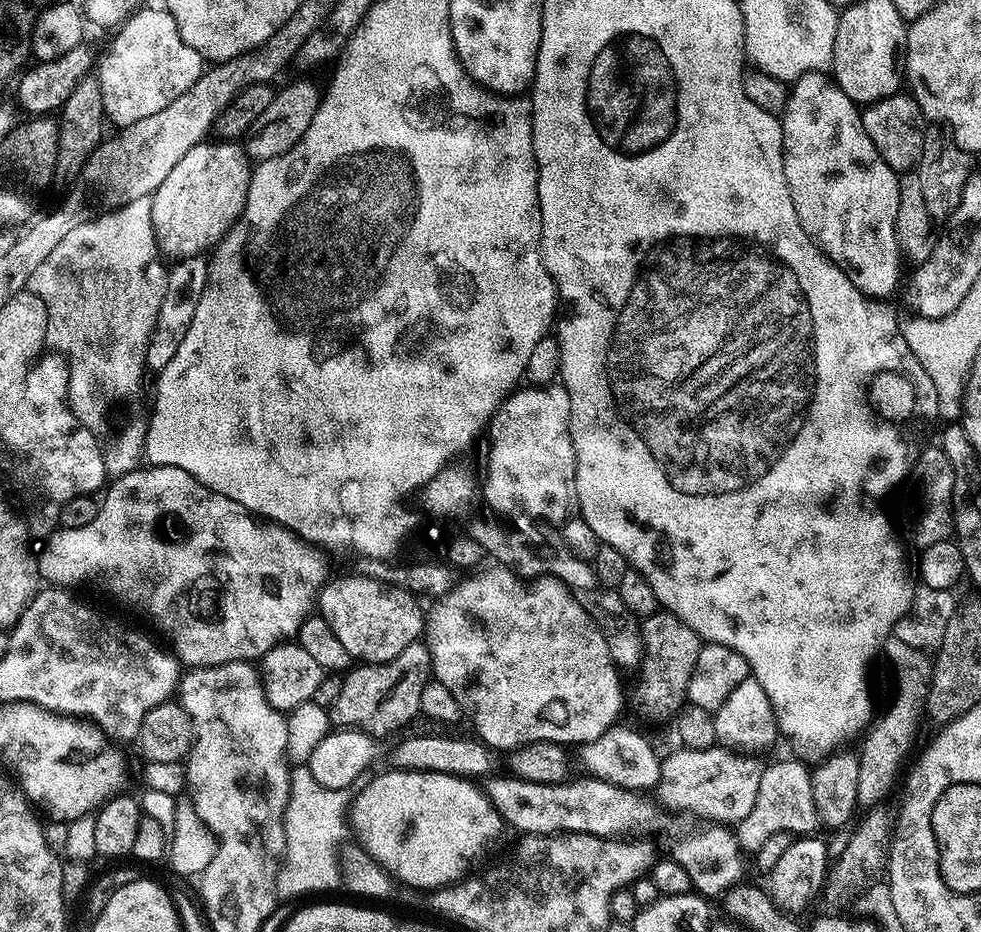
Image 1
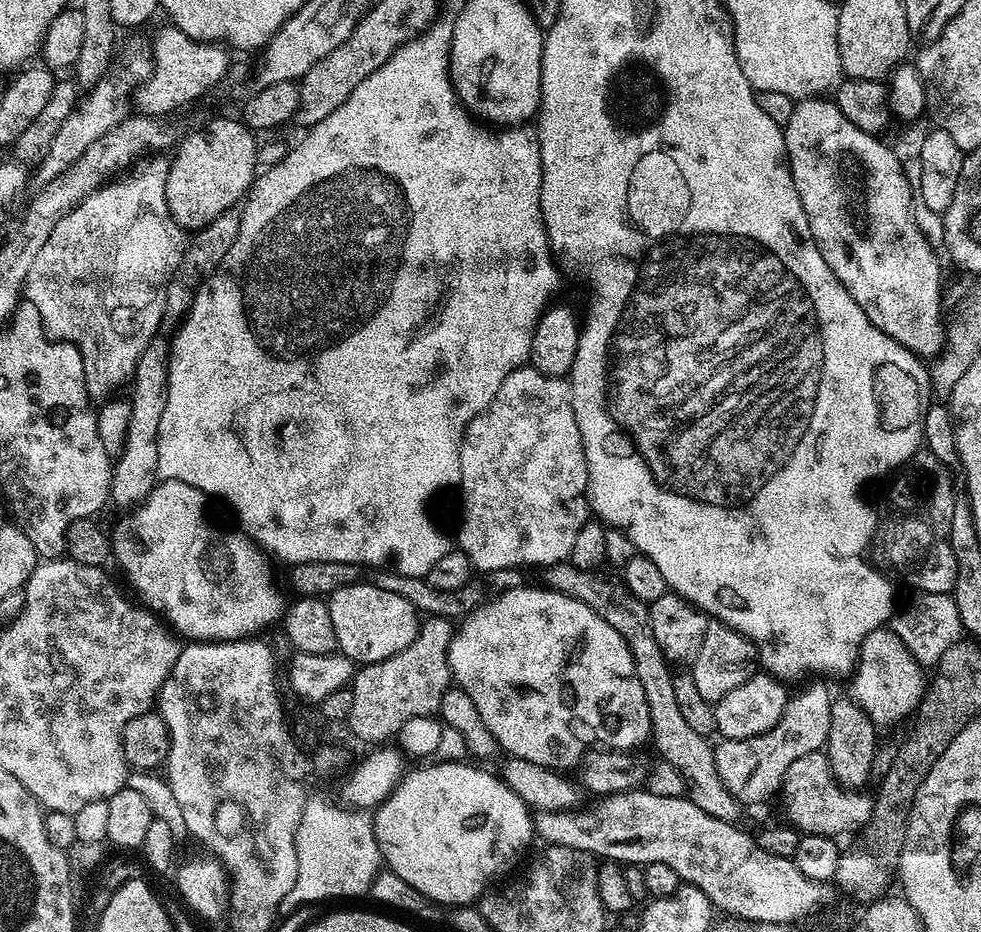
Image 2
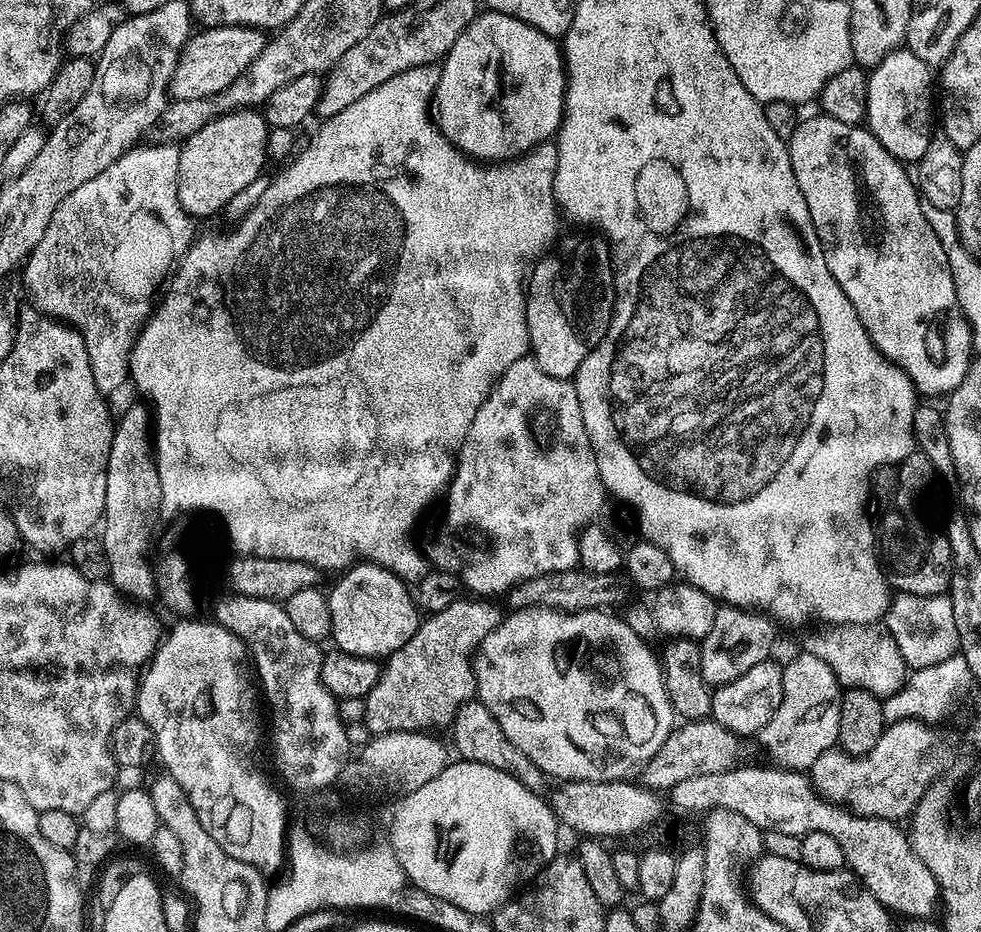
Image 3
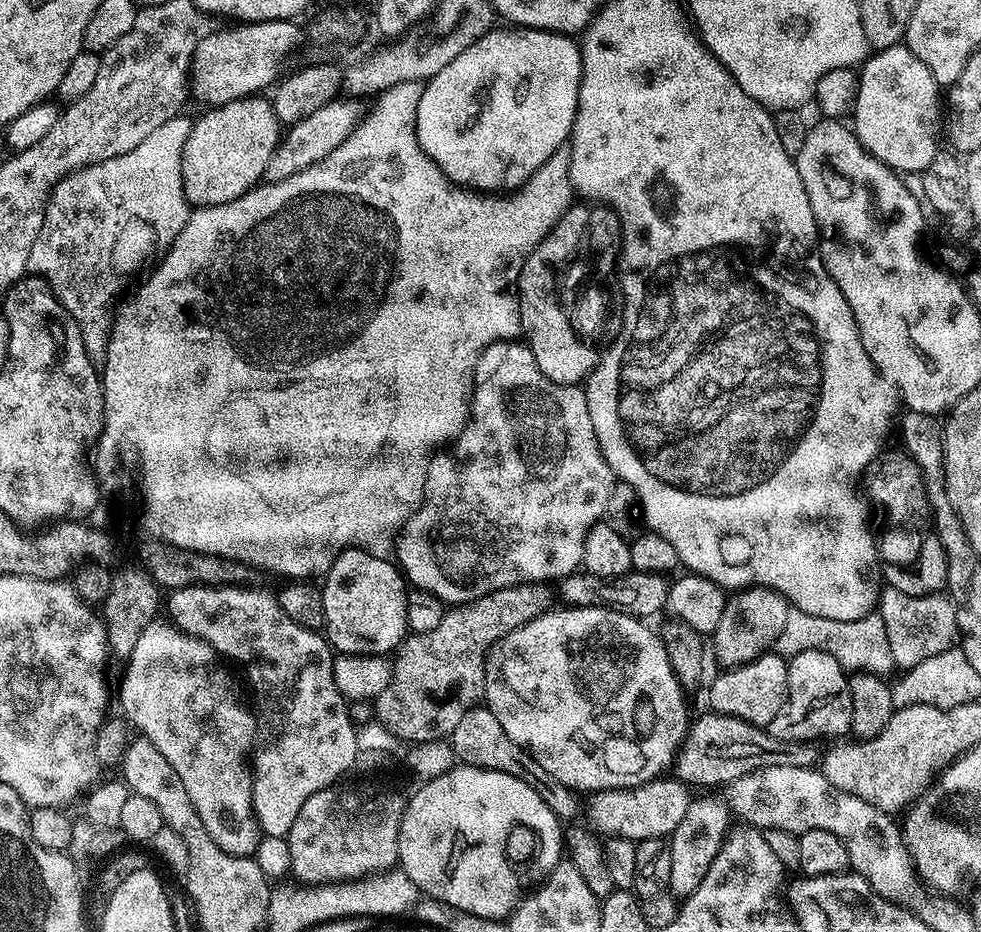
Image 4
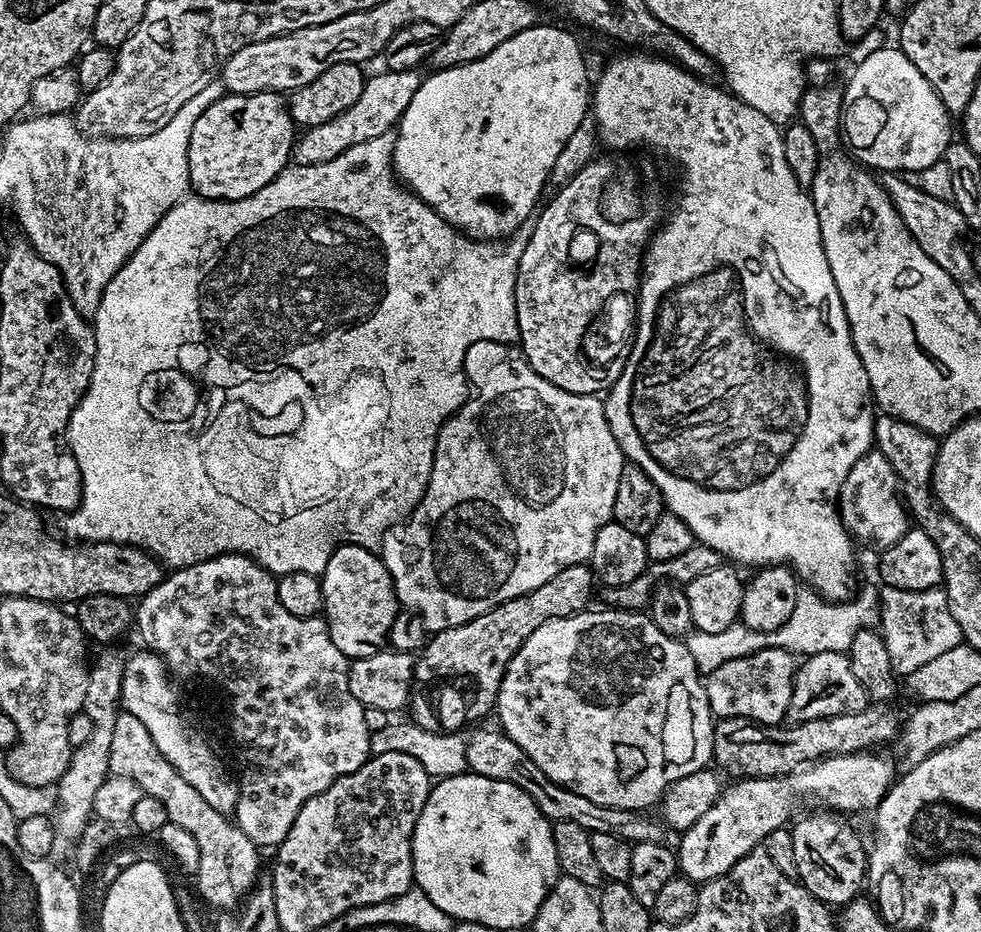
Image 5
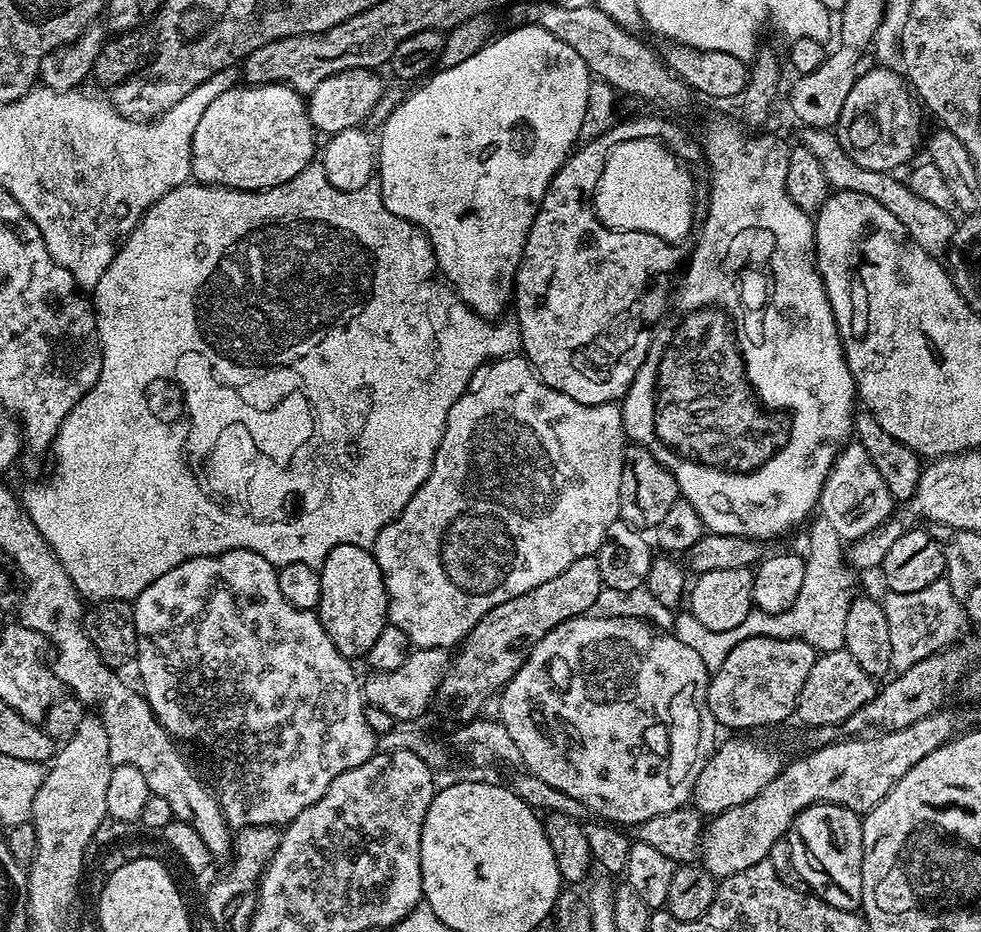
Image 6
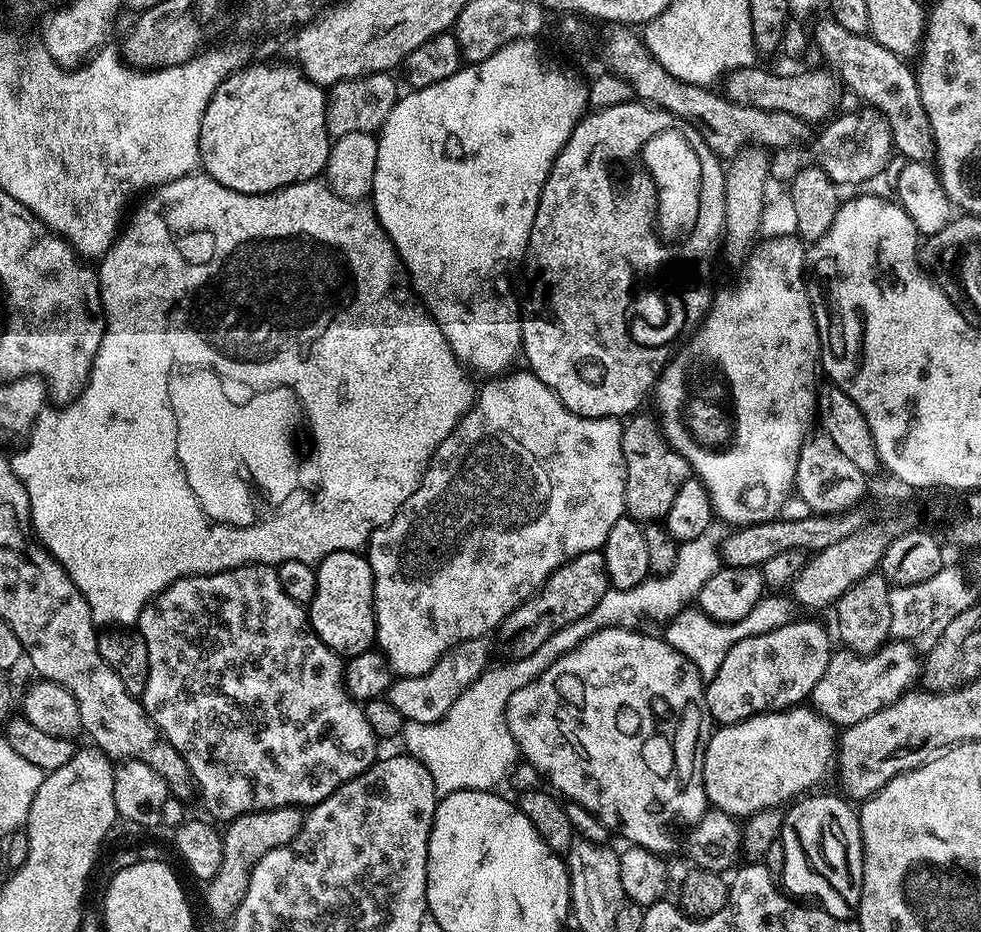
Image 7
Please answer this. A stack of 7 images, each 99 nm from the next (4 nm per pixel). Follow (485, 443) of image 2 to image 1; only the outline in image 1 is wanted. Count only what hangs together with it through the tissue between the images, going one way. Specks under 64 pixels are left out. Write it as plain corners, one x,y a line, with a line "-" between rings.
527,386
513,391
504,401
500,403
499,408
492,414
492,419
486,425
486,437
488,436
488,473
484,476
484,486
482,482
482,496
489,509
493,513
501,514
507,508
521,508
528,516
537,516
540,520
545,520
548,524
563,525
564,521
569,519
577,511
576,502
576,451
570,438
570,398
568,392
563,386

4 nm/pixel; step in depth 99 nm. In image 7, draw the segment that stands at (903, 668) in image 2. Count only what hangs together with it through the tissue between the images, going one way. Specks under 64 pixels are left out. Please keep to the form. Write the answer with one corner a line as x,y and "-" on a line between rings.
772,594
772,597
770,596
760,599
754,606
754,610
750,610
750,614
746,614
746,618
733,624
720,624
709,618
706,613
701,612
696,606
683,608
676,616
667,621
665,628
668,629
662,632
662,639
670,646
674,646
674,650
678,650
683,656
690,658
690,662
694,662
698,674
707,682
714,678
714,674
718,674
718,666
722,666
722,658
726,658
730,646
742,642
742,638
773,632
790,623
787,602
779,600
776,597
779,595

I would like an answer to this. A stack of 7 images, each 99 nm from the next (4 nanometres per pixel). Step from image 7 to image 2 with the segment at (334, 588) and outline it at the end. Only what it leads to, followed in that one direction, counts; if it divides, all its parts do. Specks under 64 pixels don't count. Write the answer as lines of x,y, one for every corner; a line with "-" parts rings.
371,582
351,584
327,597
330,618
334,622
336,647
357,665
382,662
410,646
420,631
416,608
406,598
390,594

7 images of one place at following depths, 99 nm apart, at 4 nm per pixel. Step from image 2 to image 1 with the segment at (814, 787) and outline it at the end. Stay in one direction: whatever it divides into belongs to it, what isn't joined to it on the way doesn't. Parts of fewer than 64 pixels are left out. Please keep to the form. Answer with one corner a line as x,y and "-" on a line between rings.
803,759
780,760
777,764
769,763
762,774
762,783
758,786
758,798
754,798
754,807
750,814
735,825
734,833
741,849
754,854
770,834
791,832
793,834
812,834
817,830
816,823
821,823
820,811
814,802
812,773

